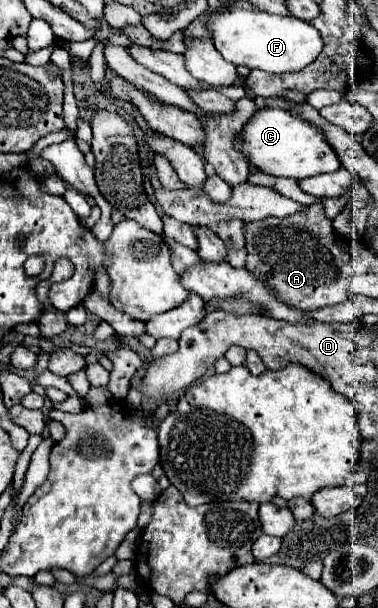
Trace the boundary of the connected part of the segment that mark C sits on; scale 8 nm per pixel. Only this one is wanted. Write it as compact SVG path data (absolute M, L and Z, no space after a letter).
M262 108L254 112L254 116L242 126L234 148L248 160L252 168L270 176L302 180L322 172L336 172L340 168L340 160L322 136L322 132L302 122L300 118L294 118L294 114L282 108Z

